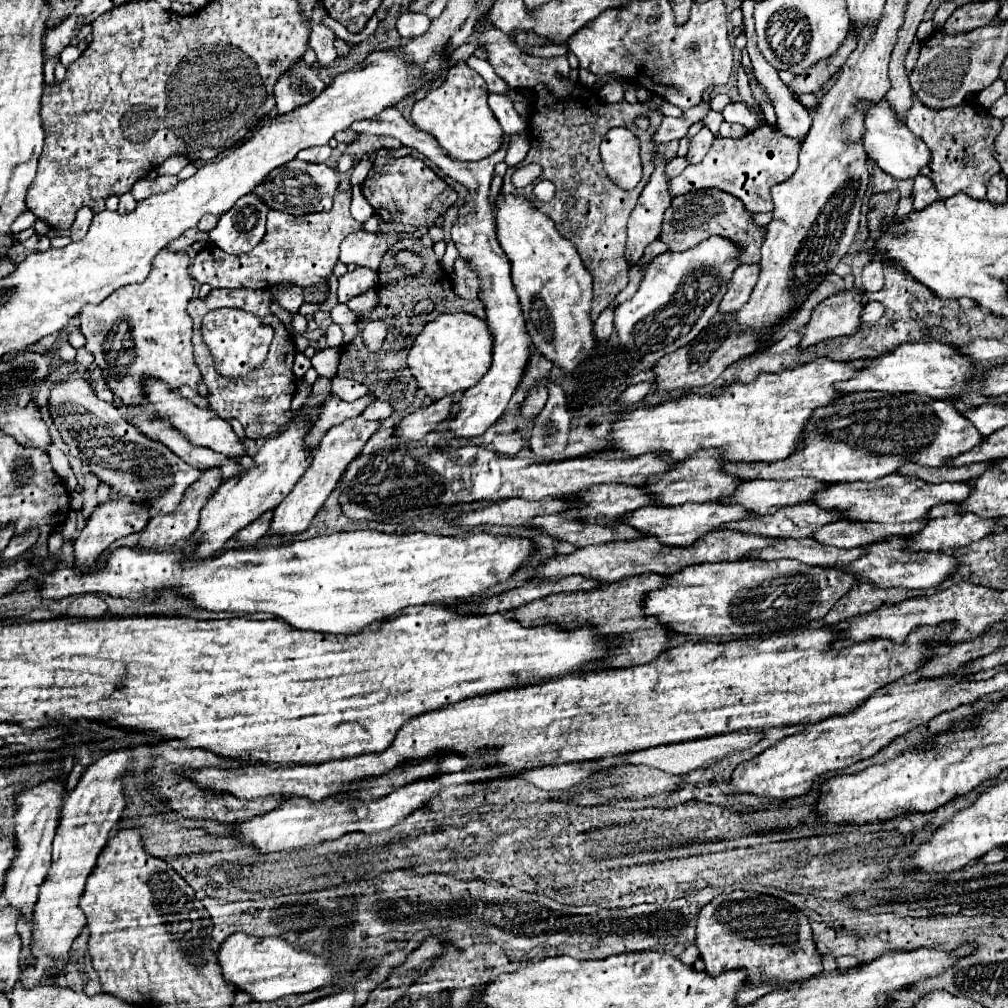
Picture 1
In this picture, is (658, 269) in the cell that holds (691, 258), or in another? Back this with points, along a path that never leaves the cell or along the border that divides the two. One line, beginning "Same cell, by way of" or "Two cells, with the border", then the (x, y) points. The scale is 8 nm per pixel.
Same cell, by way of (661, 267)

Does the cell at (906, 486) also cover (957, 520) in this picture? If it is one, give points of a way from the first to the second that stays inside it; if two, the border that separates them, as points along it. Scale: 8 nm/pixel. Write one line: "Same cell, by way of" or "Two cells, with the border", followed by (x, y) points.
Two cells, with the border (926, 519), (928, 513), (938, 505), (944, 503), (960, 504)

